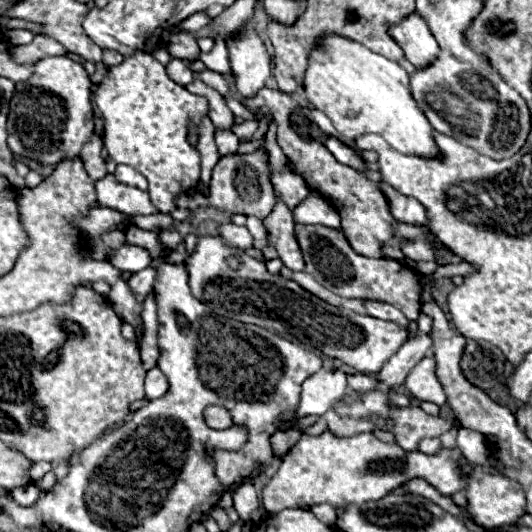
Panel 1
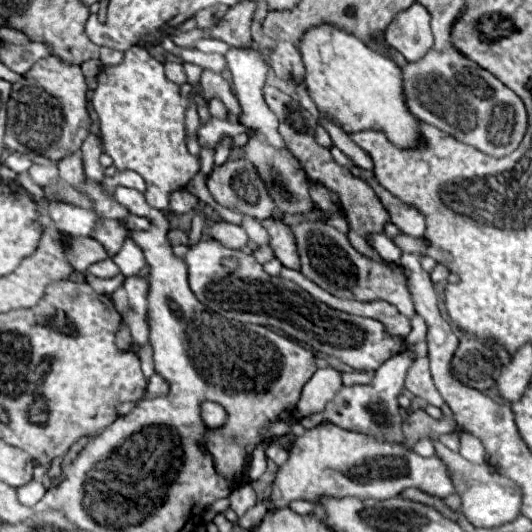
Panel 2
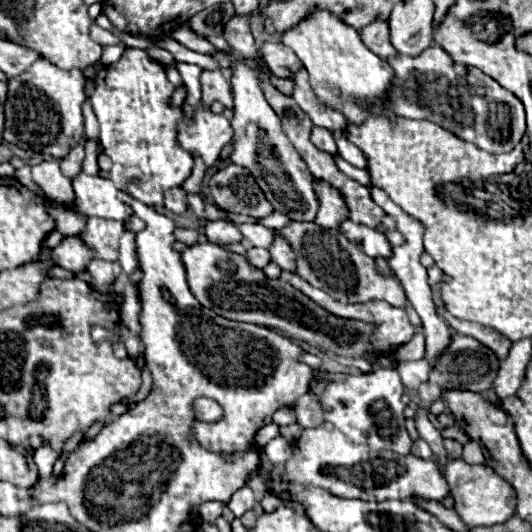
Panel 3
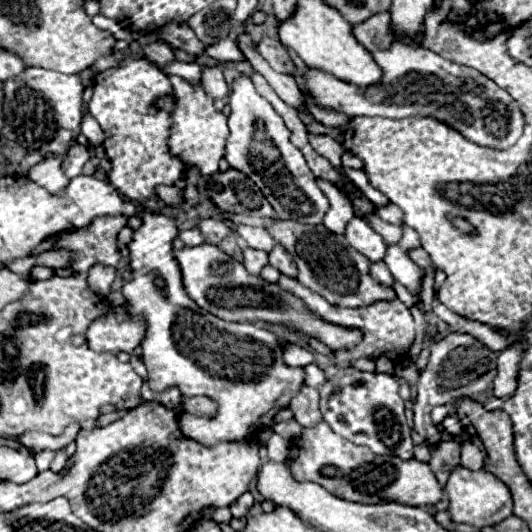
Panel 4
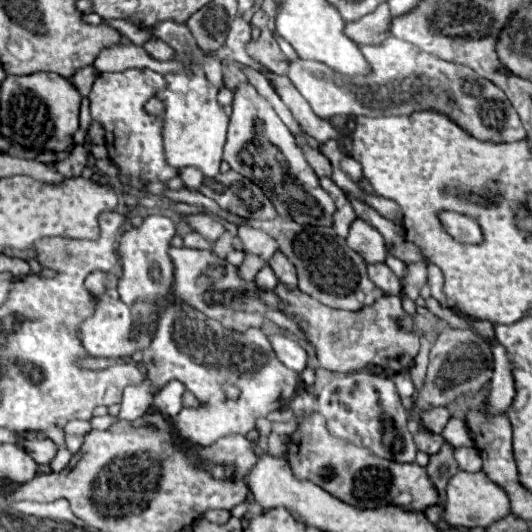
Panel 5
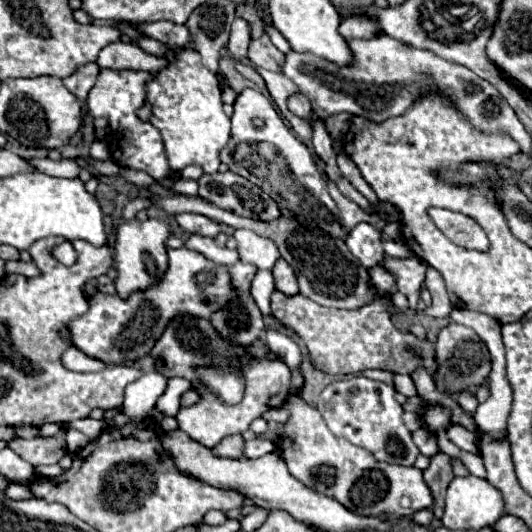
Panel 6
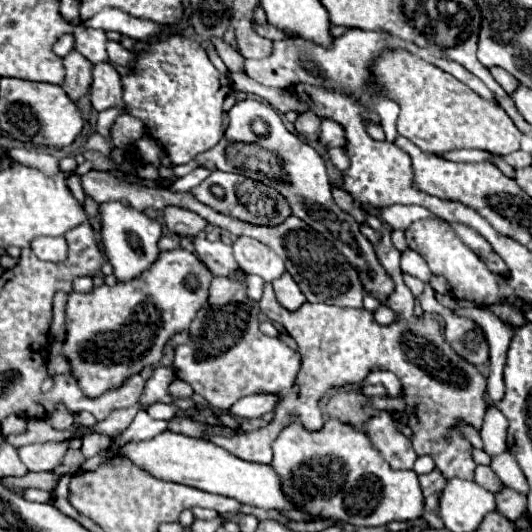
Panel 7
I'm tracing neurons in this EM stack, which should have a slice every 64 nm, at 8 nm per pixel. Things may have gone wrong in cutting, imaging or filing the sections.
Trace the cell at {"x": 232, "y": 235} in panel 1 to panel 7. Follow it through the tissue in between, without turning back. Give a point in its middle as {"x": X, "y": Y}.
{"x": 189, "y": 224}

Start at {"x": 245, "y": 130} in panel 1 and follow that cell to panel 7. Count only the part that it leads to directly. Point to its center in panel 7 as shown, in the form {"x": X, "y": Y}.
{"x": 172, "y": 87}

